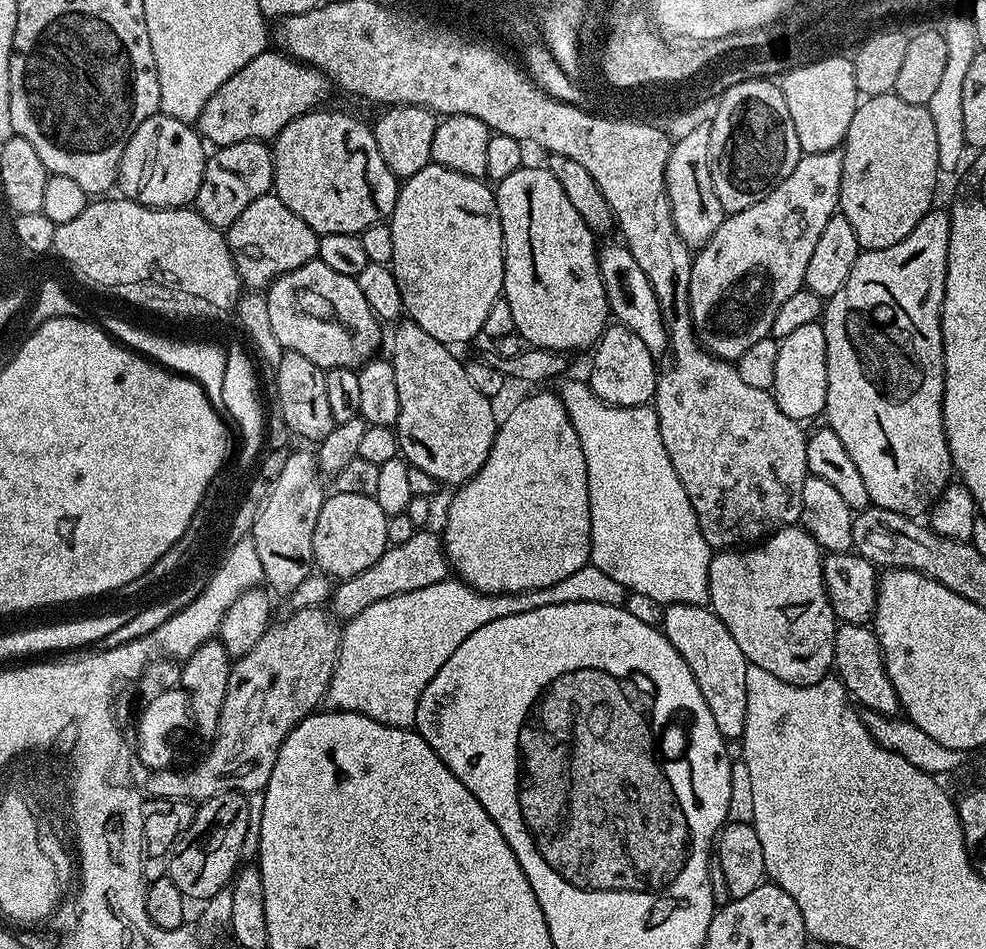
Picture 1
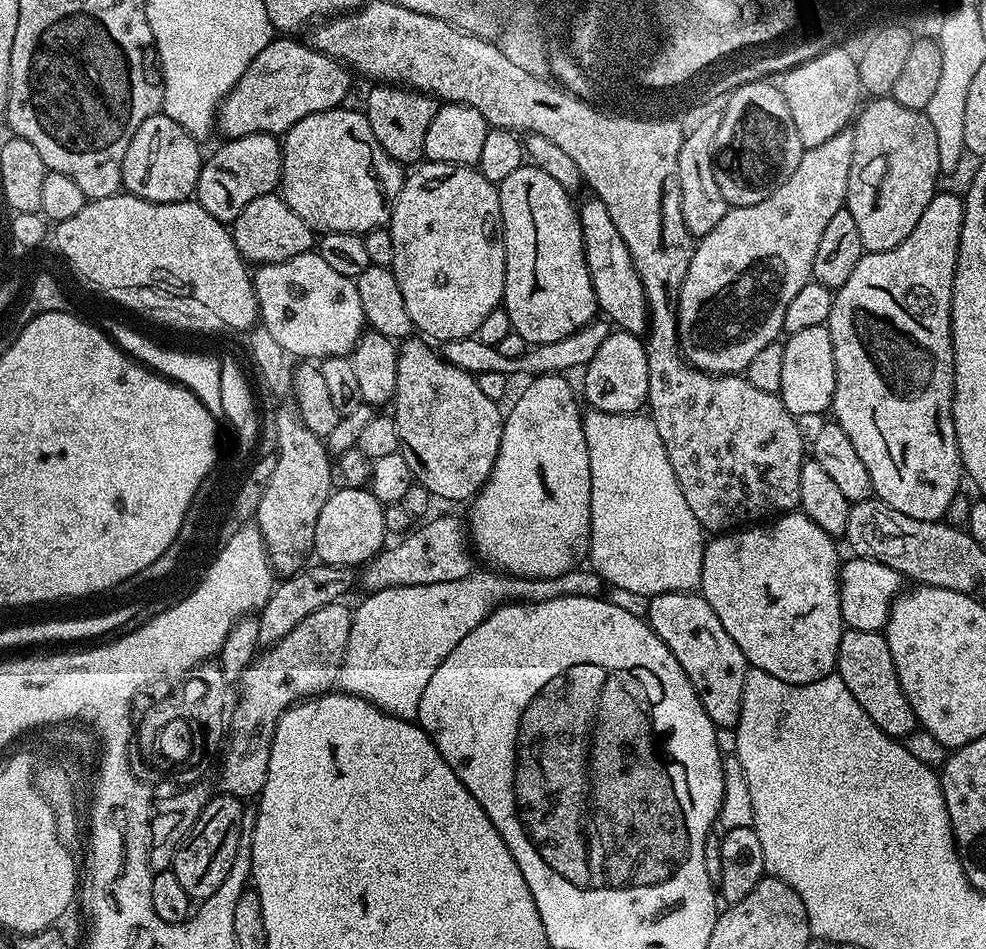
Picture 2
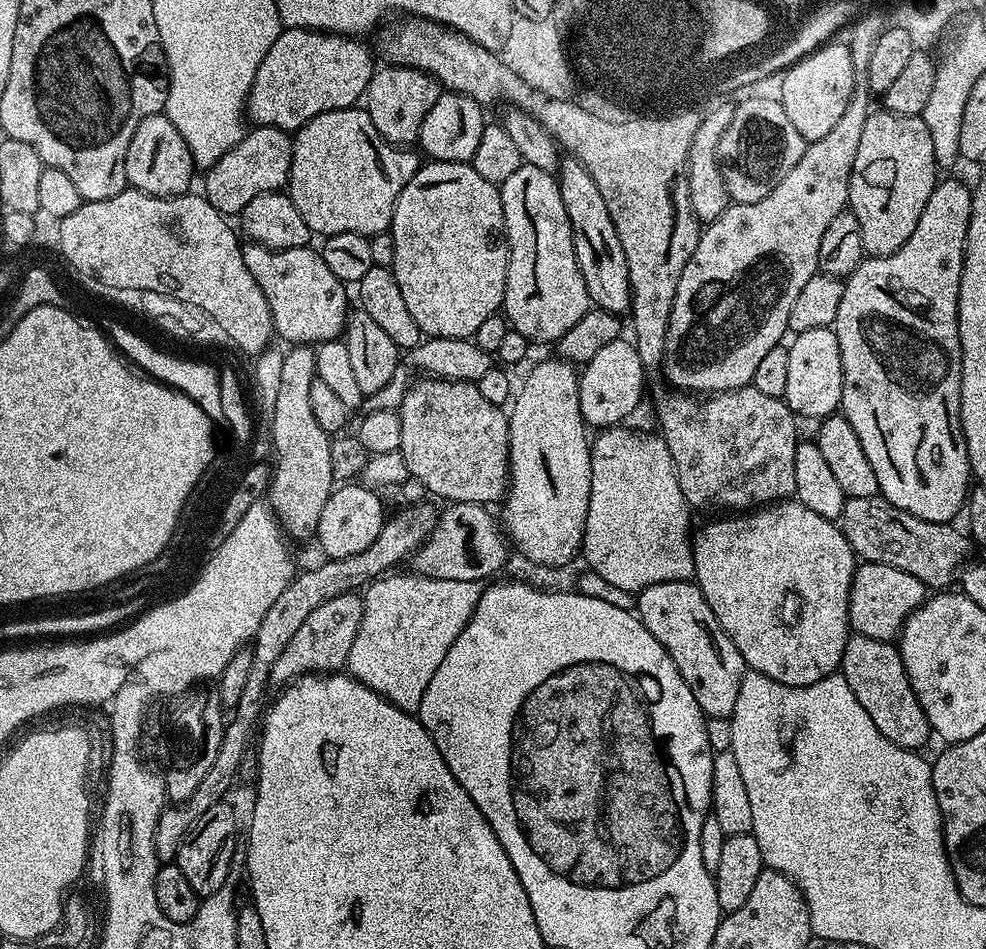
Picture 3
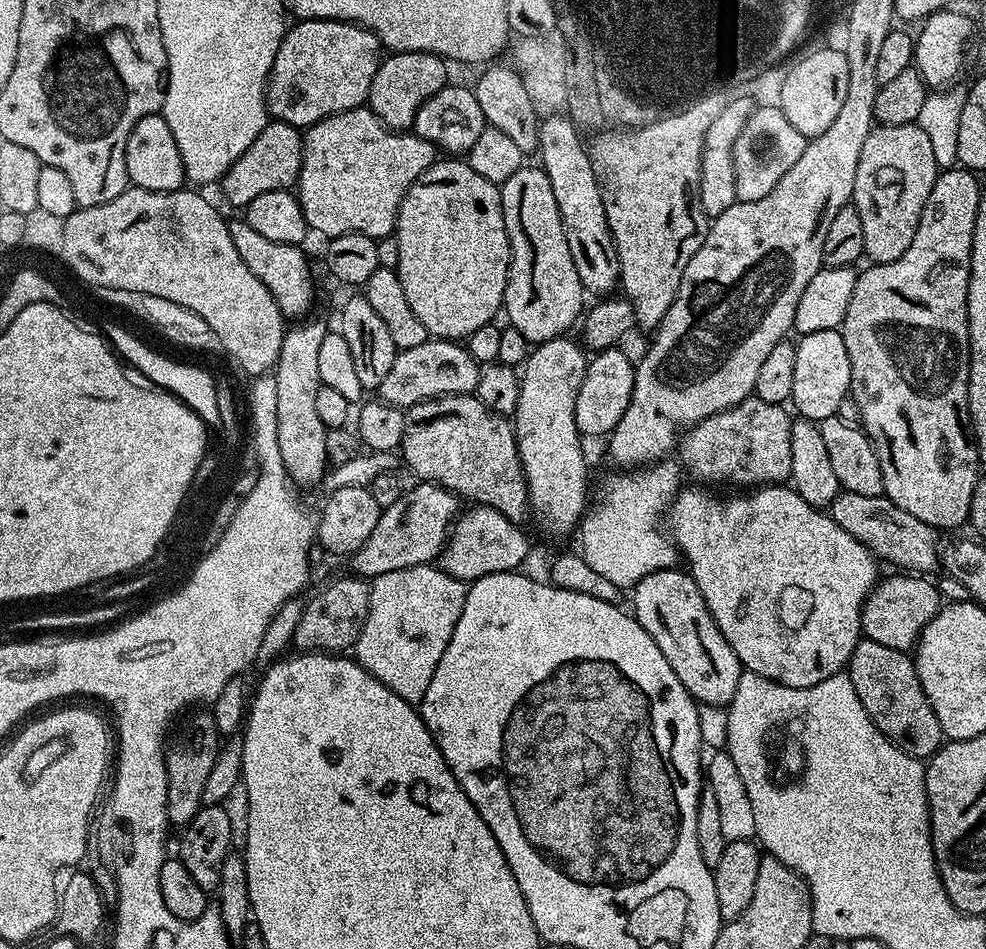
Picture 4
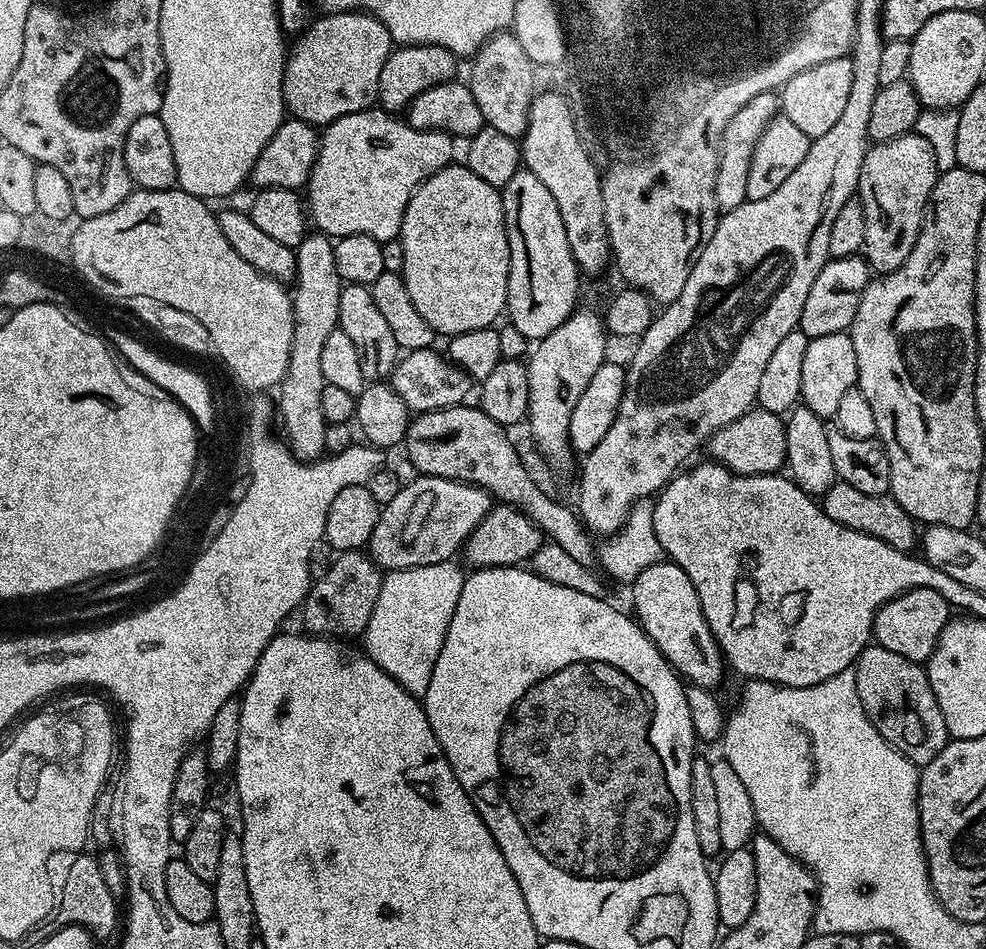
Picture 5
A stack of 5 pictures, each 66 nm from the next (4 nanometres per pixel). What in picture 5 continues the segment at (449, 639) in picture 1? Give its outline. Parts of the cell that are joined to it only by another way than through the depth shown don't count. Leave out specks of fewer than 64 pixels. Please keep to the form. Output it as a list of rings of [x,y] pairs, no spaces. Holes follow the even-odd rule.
[[[449,559],[434,565],[385,571],[383,577],[382,590],[378,590],[378,602],[374,602],[374,614],[370,614],[370,622],[362,637],[362,648],[378,667],[386,670],[386,674],[390,674],[390,678],[394,678],[394,682],[401,684],[411,696],[423,698],[430,686],[430,674],[434,674],[434,662],[438,662],[438,654],[442,654],[442,642],[446,642],[466,572]]]

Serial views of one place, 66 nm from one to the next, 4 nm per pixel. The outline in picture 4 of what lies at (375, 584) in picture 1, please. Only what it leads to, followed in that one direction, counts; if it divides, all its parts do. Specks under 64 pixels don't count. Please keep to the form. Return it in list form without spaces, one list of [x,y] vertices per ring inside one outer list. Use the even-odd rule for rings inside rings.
[[[472,506],[469,509],[469,512],[461,511],[455,517],[447,543],[438,557],[439,567],[446,574],[465,582],[486,574],[517,571],[532,548],[527,534],[520,529],[521,525],[493,508]]]

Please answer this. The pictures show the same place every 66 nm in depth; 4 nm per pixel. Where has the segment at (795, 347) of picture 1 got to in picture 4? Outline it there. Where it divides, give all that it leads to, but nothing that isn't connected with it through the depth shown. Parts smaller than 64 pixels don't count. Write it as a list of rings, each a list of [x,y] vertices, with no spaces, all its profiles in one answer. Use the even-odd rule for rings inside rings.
[[[814,330],[814,334],[800,336],[795,341],[794,354],[794,390],[791,407],[797,408],[799,415],[806,420],[817,422],[837,415],[844,400],[849,399],[852,387],[850,374],[850,354],[846,354],[846,342],[843,331]]]

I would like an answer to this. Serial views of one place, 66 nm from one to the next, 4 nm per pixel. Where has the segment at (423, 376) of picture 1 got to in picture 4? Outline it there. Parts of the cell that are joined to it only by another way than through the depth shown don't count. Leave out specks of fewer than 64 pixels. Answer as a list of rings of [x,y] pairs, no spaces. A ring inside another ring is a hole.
[[[474,394],[438,396],[407,409],[404,413],[403,452],[403,463],[418,474],[420,481],[428,481],[455,493],[457,497],[472,500],[468,502],[473,505],[498,510],[517,522],[523,521],[523,516],[530,512],[528,483],[516,449],[513,421],[487,408]]]

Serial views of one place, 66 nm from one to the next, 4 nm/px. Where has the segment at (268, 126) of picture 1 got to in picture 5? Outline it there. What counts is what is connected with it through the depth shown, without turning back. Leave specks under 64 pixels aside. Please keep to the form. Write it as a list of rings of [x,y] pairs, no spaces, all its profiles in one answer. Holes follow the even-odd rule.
[[[330,12],[327,14],[320,14],[320,17],[313,19],[308,27],[303,32],[295,37],[296,45],[291,45],[290,51],[286,56],[286,63],[284,65],[284,107],[295,119],[304,120],[313,126],[327,126],[333,124],[338,118],[342,118],[346,114],[354,114],[361,112],[367,108],[373,107],[379,101],[378,94],[378,78],[382,78],[382,66],[386,66],[386,58],[394,47],[394,41],[390,30],[386,30],[386,26],[382,26],[382,22],[378,17],[372,15],[371,12]]]

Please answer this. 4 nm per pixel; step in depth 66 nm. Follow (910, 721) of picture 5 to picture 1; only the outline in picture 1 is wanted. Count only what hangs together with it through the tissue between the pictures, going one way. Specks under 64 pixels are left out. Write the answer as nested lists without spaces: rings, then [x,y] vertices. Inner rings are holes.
[[[841,623],[834,634],[835,675],[844,684],[849,697],[861,709],[877,712],[878,715],[895,717],[901,711],[900,699],[886,674],[884,655],[875,631],[863,624]]]

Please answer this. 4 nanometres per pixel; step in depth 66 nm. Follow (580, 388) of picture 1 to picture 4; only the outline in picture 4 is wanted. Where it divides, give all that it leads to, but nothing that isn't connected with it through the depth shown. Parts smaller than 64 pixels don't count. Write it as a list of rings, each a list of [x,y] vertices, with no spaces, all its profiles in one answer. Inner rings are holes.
[[[666,459],[635,470],[617,471],[620,473],[604,484],[604,501],[600,508],[593,507],[592,516],[591,512],[585,515],[578,525],[579,555],[587,564],[594,566],[602,578],[614,582],[614,586],[622,590],[635,588],[646,574],[677,567],[678,549],[669,533],[660,529],[660,520],[662,524],[682,484],[681,469],[672,463],[671,459]]]

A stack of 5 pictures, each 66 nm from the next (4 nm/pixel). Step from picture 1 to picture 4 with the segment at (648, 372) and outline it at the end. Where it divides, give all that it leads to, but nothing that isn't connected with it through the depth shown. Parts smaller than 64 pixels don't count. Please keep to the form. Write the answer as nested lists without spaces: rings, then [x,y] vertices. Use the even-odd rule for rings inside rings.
[[[620,346],[606,348],[602,352],[595,353],[588,361],[588,369],[584,372],[584,381],[574,406],[576,431],[581,437],[607,437],[618,426],[618,422],[622,422],[622,414],[626,414],[626,406],[630,406],[630,394],[634,390],[634,378],[636,377],[636,364],[622,349],[623,347]]]

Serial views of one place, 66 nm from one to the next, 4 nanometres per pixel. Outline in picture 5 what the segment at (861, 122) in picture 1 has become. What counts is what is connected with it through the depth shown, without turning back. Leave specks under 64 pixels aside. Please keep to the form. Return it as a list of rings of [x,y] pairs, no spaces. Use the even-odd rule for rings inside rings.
[[[909,134],[869,147],[860,171],[858,198],[866,214],[862,255],[873,273],[893,272],[910,258],[937,175],[934,150],[926,138]]]

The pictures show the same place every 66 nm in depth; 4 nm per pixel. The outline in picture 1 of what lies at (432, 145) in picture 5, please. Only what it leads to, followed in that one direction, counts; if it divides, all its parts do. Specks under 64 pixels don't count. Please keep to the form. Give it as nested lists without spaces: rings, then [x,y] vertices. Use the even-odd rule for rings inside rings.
[[[313,110],[294,118],[271,141],[274,195],[318,234],[359,234],[366,226],[387,221],[396,205],[398,177],[382,162],[371,127],[344,112]]]

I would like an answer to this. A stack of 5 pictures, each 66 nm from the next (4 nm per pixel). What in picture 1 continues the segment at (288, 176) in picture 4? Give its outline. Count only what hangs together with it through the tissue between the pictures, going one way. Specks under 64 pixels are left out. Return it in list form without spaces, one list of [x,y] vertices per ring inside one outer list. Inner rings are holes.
[[[247,140],[234,142],[234,146],[216,148],[205,159],[202,186],[198,186],[198,194],[194,207],[206,222],[210,222],[221,230],[226,230],[258,198],[269,195],[272,186],[272,149],[265,141]]]

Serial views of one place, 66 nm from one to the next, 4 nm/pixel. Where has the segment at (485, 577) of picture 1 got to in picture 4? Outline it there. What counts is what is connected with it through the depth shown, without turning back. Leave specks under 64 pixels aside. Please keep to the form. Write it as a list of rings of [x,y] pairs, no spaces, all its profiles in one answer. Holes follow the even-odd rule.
[[[567,335],[556,336],[529,351],[522,365],[520,394],[514,413],[516,449],[524,467],[531,507],[544,519],[545,526],[560,536],[571,528],[573,531],[589,507],[588,460],[580,445],[582,437],[576,431],[574,414],[589,357],[584,356],[585,349],[579,343],[576,345],[568,339]]]

